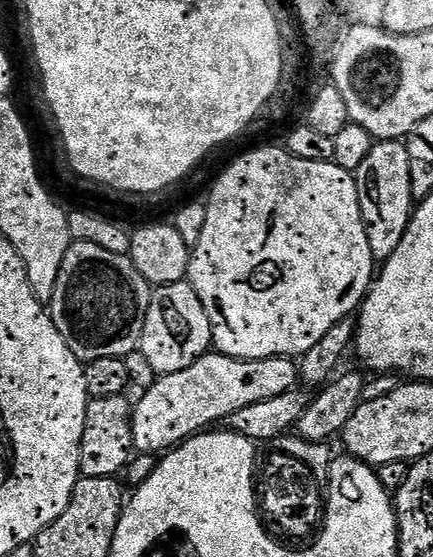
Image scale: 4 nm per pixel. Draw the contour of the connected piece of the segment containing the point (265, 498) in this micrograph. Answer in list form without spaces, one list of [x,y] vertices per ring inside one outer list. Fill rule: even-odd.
[[[274,454],[267,460],[258,482],[258,502],[262,505],[260,514],[267,531],[279,539],[309,539],[319,529],[324,514],[324,494],[318,491],[313,472],[290,454]]]

